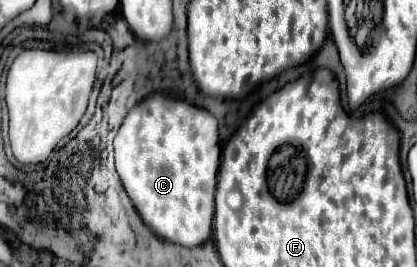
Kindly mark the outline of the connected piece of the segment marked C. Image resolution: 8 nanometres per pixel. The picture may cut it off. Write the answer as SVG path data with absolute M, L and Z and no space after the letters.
M163 94L141 100L115 136L115 168L137 212L159 238L181 246L199 246L211 236L219 154L215 116Z

